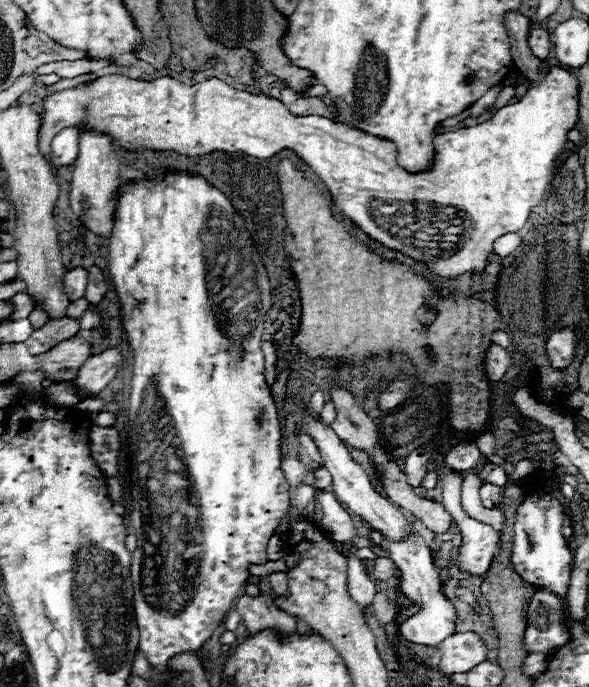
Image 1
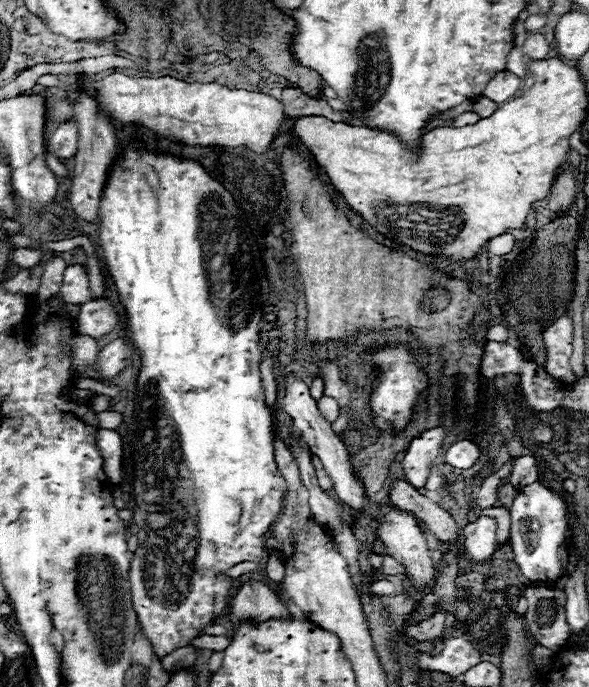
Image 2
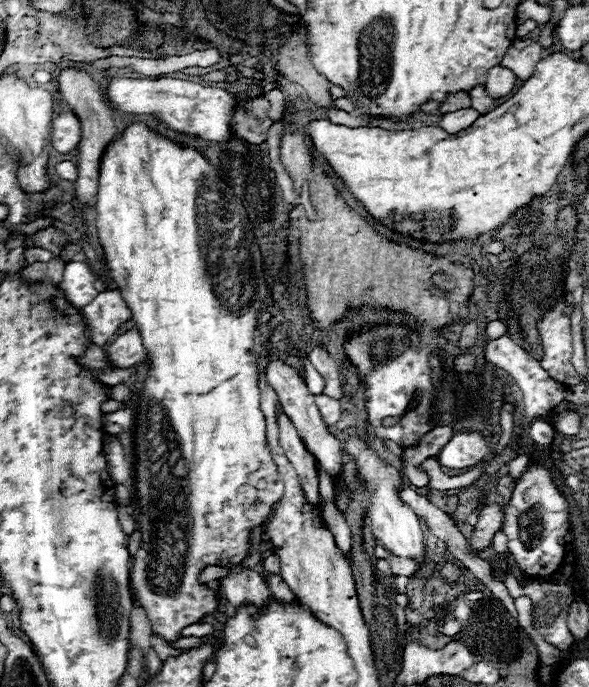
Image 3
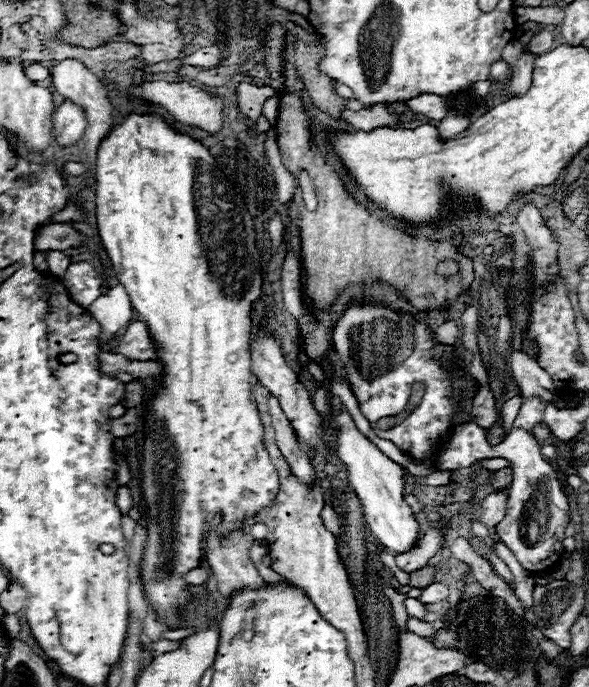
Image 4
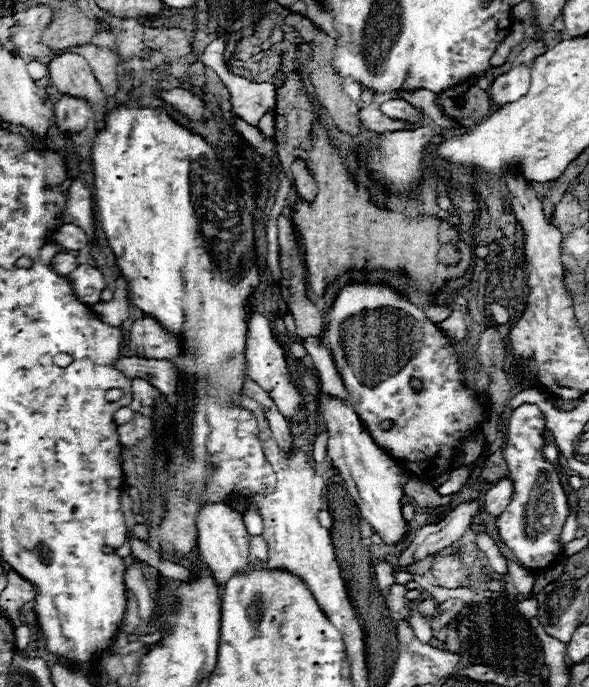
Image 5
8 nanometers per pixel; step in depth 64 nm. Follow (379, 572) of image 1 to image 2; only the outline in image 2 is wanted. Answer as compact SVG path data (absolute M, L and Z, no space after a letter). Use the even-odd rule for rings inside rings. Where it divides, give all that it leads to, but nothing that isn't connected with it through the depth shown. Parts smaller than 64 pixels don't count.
M382 556L384 562L382 562L382 574L388 574L388 576L394 576L394 574L400 574L402 572L402 566L392 558L392 556Z

